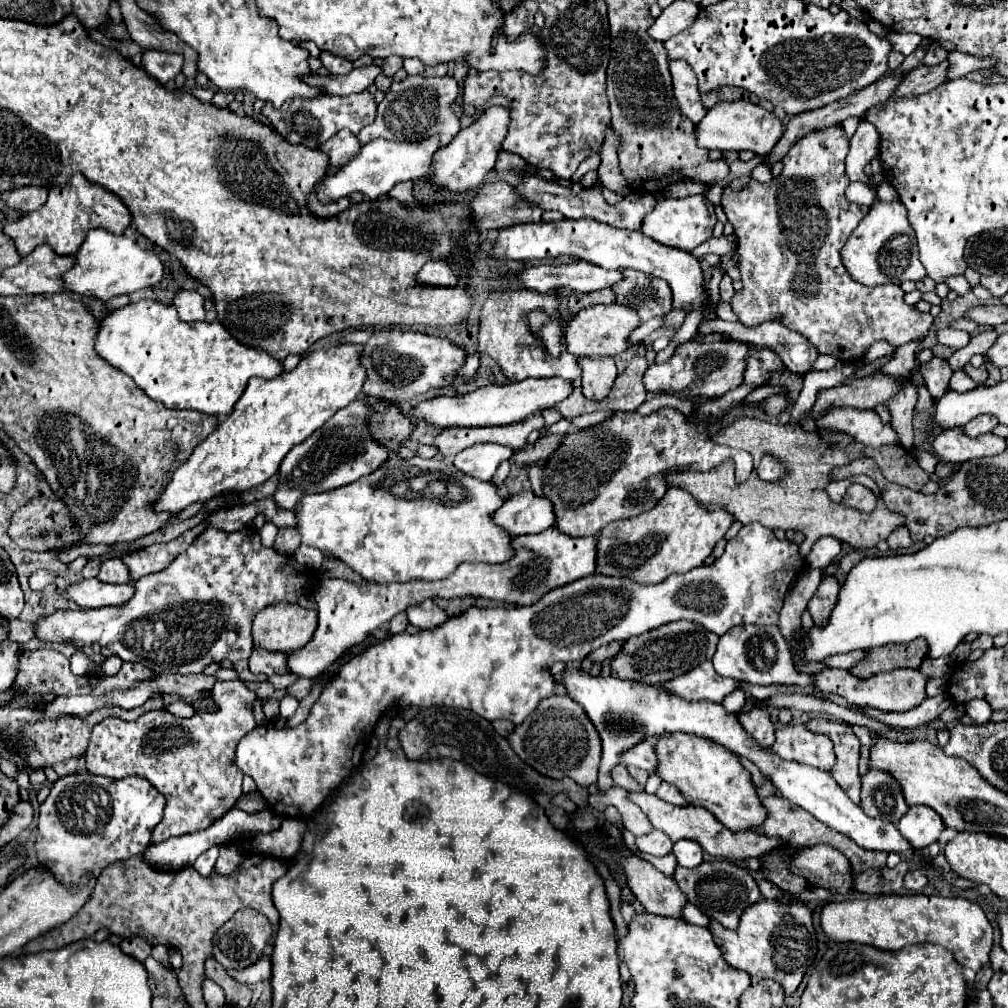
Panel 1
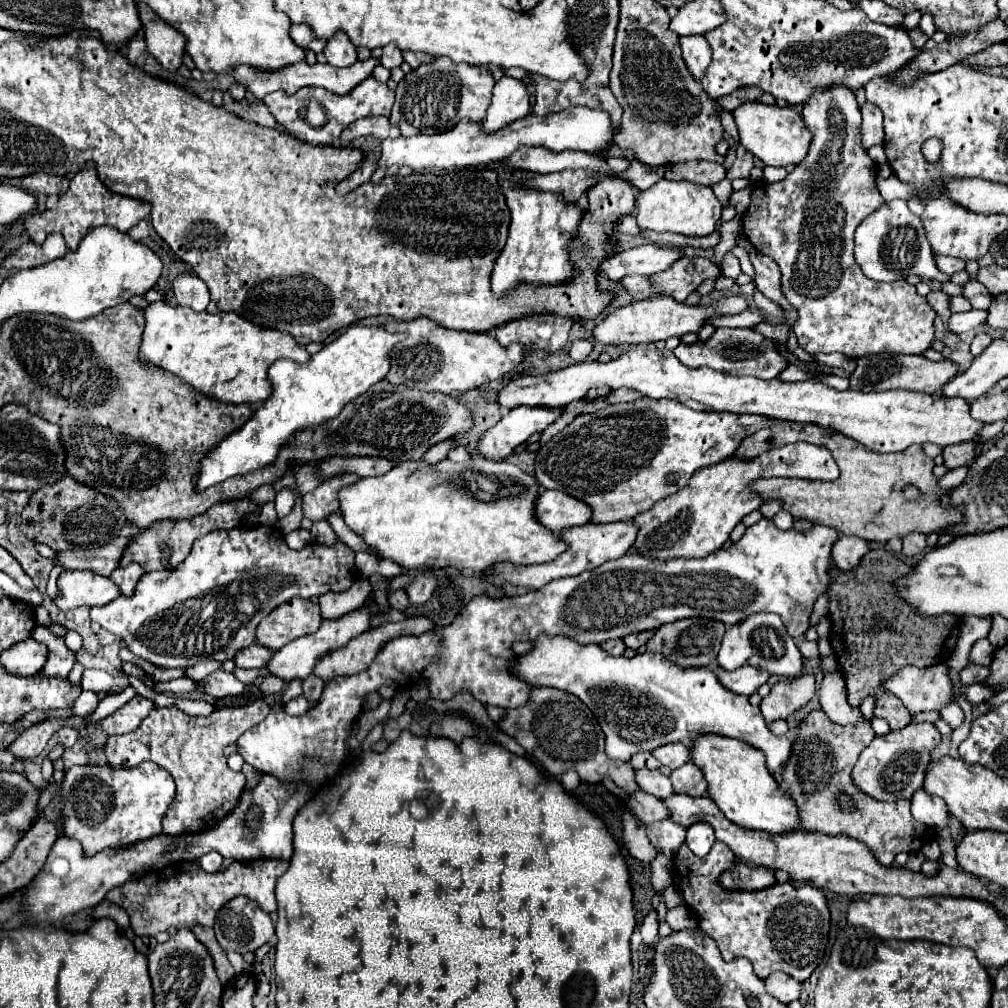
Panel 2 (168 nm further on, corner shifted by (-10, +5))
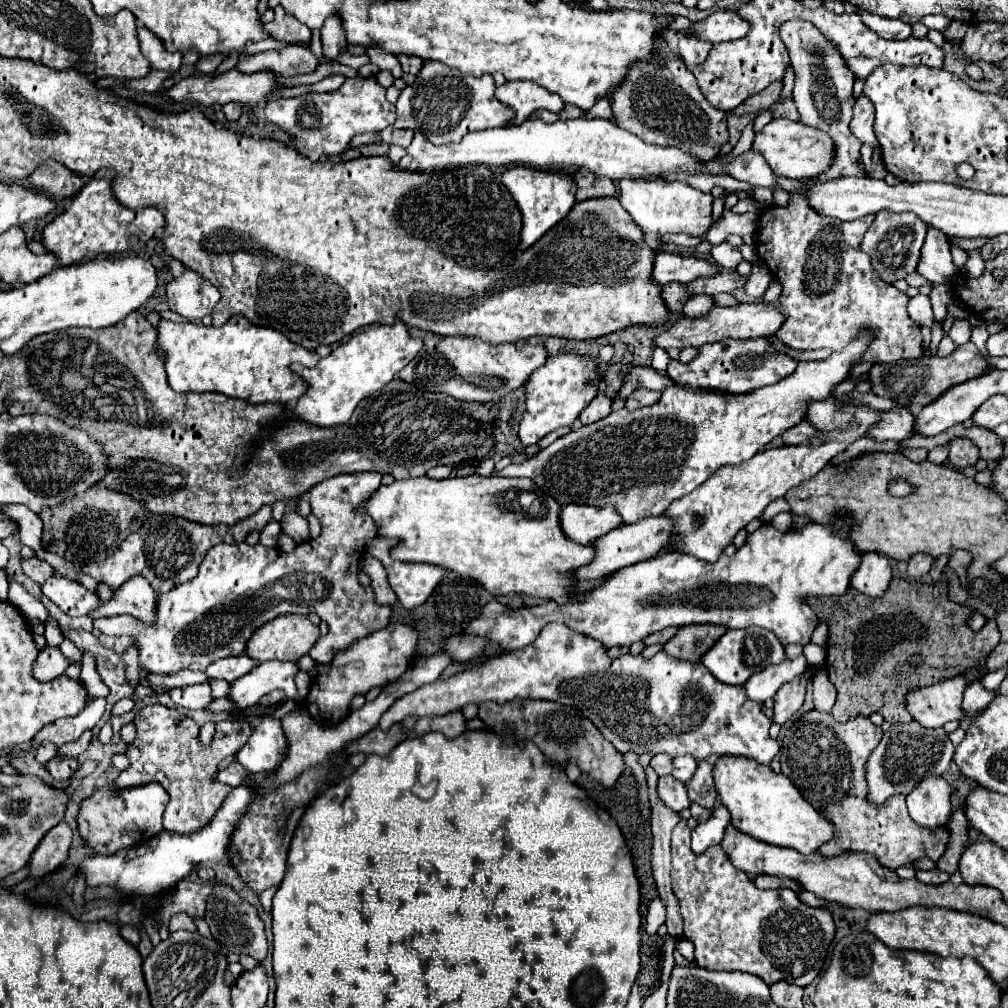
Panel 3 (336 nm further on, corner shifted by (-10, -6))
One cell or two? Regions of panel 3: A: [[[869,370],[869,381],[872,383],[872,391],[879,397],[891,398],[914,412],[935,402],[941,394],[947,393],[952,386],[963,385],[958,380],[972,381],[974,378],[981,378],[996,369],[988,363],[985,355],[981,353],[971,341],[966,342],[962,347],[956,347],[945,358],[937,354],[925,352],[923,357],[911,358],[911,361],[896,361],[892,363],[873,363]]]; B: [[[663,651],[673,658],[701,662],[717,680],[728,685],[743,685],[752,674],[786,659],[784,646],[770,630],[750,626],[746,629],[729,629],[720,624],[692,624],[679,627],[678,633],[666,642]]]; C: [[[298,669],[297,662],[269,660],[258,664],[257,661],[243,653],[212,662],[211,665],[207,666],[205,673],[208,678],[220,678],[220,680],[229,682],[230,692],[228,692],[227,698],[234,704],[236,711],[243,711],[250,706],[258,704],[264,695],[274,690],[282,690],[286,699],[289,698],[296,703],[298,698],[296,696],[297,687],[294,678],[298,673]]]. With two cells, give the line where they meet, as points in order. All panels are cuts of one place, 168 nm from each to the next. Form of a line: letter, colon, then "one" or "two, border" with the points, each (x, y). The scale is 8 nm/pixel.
A: one
B: two, border (729, 629), (714, 643), (700, 659), (701, 661)
C: two, border (257, 664), (243, 676), (230, 683)

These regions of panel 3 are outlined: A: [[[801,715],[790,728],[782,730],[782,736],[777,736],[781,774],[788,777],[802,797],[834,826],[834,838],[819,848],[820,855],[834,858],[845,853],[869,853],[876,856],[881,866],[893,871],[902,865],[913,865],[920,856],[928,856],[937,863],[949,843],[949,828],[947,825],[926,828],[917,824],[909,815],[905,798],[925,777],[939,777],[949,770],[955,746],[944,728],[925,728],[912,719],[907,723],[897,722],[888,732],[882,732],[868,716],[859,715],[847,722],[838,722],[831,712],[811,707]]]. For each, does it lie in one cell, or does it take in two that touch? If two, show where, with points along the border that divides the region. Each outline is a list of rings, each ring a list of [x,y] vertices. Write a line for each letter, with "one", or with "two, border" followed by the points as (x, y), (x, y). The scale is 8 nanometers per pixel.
A: two, border (883, 732), (864, 767), (867, 797), (874, 803), (882, 804), (895, 794), (905, 795)

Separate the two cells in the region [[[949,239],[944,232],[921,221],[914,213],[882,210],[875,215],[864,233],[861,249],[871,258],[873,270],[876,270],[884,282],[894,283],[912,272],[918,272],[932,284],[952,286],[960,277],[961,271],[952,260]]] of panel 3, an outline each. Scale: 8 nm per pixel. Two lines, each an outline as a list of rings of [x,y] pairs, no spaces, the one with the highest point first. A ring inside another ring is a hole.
[[[882,210],[875,215],[872,224],[864,233],[861,249],[871,258],[873,270],[876,270],[880,278],[884,282],[894,283],[915,272],[928,229],[929,224],[921,221],[914,213],[892,213]]]
[[[929,226],[915,272],[932,284],[952,286],[961,275],[952,260],[949,239],[944,232]]]

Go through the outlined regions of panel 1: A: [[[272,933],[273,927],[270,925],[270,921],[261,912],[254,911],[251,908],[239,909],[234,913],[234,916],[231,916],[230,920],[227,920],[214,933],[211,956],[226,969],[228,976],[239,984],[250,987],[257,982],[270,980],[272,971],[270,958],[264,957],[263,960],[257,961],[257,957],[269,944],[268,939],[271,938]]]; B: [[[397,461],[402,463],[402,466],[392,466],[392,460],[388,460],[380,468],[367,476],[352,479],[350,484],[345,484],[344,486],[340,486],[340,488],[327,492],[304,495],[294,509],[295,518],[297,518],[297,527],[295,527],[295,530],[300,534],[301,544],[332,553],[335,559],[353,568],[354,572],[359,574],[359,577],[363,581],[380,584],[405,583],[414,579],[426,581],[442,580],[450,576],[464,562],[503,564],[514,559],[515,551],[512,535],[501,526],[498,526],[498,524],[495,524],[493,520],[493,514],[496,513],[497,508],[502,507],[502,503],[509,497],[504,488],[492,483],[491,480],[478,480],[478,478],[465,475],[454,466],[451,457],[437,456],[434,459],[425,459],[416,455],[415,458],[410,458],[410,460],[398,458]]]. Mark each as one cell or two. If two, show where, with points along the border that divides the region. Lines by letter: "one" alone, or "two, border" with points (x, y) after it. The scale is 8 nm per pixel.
A: two, border (257, 962), (242, 968), (226, 969)
B: one

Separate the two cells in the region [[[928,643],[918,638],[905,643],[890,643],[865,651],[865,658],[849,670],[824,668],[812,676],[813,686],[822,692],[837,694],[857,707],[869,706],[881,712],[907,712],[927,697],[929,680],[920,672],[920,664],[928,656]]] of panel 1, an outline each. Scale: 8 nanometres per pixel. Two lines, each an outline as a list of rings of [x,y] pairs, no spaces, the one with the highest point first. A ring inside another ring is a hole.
[[[922,638],[870,648],[865,651],[862,662],[849,671],[855,678],[867,679],[898,668],[919,670],[920,664],[928,656],[928,651],[928,643]]]
[[[824,668],[812,676],[813,686],[822,692],[837,694],[846,699],[849,704],[857,707],[869,706],[881,712],[907,712],[927,697],[926,685],[929,680],[920,670],[912,668],[898,668],[890,672],[878,673],[872,678],[858,679],[851,675],[849,670],[838,668]]]

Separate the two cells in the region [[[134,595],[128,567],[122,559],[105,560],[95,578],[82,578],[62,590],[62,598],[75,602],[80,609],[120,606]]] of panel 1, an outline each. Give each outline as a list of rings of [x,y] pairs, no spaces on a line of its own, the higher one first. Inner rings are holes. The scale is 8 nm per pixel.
[[[119,557],[105,560],[100,567],[97,578],[107,584],[131,583],[128,567],[122,563],[122,559]]]
[[[82,578],[62,590],[62,598],[75,602],[80,609],[120,606],[134,595],[129,584],[107,584],[95,578]]]

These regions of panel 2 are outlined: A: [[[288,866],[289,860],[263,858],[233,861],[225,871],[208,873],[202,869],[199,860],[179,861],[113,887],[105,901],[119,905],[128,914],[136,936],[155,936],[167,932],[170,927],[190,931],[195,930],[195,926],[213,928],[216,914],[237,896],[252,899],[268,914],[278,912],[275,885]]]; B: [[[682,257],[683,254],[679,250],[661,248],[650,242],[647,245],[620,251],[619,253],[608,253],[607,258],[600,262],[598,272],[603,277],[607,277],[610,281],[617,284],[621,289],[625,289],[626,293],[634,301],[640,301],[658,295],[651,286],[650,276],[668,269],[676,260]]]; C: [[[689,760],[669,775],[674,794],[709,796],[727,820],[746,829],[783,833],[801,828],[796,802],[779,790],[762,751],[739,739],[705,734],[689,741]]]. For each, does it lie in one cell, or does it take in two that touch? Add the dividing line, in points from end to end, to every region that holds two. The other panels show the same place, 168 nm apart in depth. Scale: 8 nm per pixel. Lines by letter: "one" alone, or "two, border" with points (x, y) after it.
A: one
B: two, border (649, 276), (630, 274), (625, 276), (618, 284)
C: two, border (689, 760), (697, 766), (705, 780), (707, 794)

